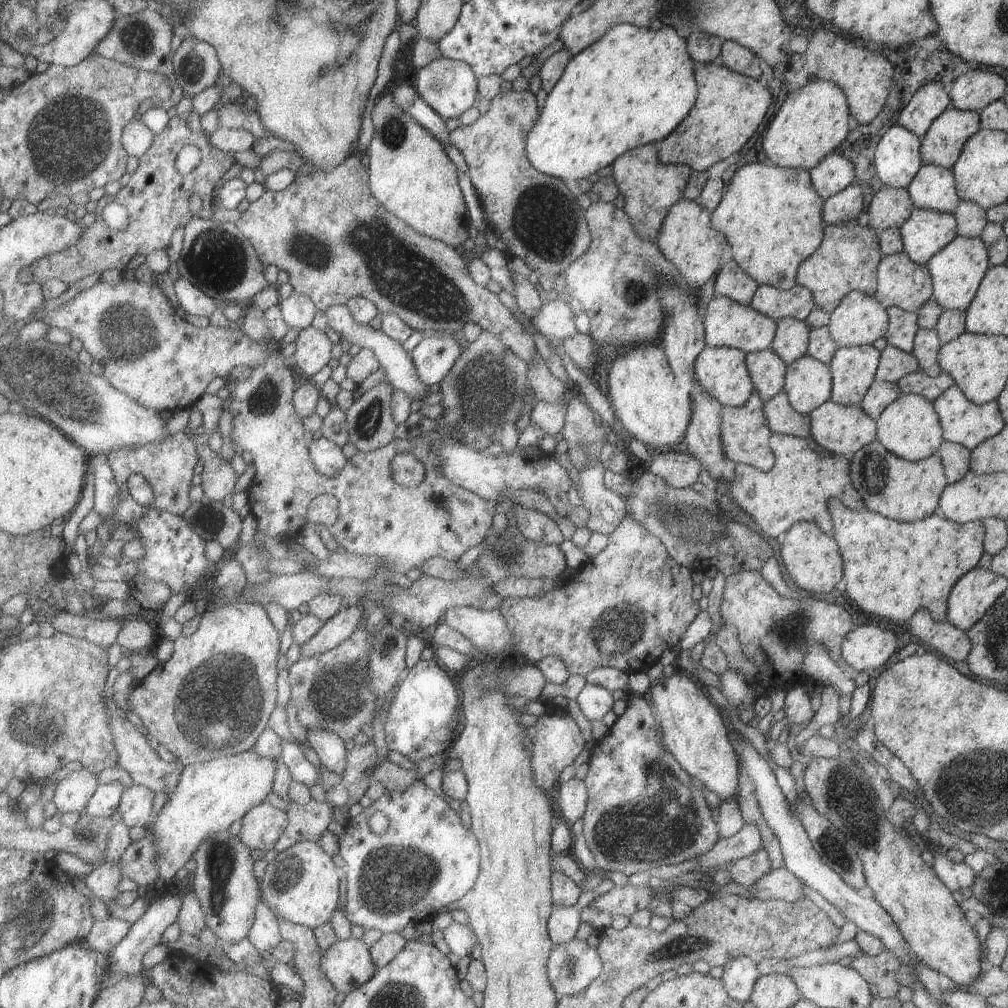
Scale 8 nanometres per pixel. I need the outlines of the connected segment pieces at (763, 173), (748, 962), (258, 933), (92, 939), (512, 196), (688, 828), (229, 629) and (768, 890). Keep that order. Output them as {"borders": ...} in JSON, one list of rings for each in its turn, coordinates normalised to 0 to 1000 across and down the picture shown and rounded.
{"borders":[[[[761,161],[739,162],[727,172],[713,202],[704,210],[704,219],[708,228],[720,236],[723,254],[741,274],[753,283],[780,289],[790,282],[790,266],[816,238],[816,199],[805,185],[804,171],[799,168],[770,166]]],[[[743,949],[722,952],[716,958],[716,977],[719,984],[735,996],[743,992],[752,965],[750,956]]],[[[265,895],[257,896],[253,917],[246,932],[264,947],[282,933],[276,907]]],[[[108,910],[103,914],[95,914],[85,934],[91,941],[100,945],[108,945],[130,925],[132,915]]],[[[525,88],[494,93],[487,106],[477,114],[471,123],[457,123],[448,131],[450,144],[456,147],[466,165],[469,183],[475,189],[481,210],[489,229],[502,241],[507,256],[513,254],[531,270],[535,270],[540,281],[547,280],[568,262],[584,246],[585,228],[579,217],[579,210],[555,176],[535,171],[524,159],[522,139],[526,127],[534,121],[535,109],[531,95]]],[[[626,688],[624,692],[625,697],[621,699],[618,708],[613,710],[604,722],[602,721],[598,732],[590,735],[585,744],[585,751],[582,756],[584,759],[583,765],[579,774],[577,774],[583,789],[579,807],[575,810],[577,812],[577,828],[590,852],[593,864],[602,865],[602,867],[606,864],[616,865],[616,867],[620,867],[622,870],[629,865],[643,864],[645,861],[652,861],[656,858],[665,858],[669,862],[674,862],[676,859],[683,857],[685,853],[689,852],[691,848],[701,845],[705,838],[708,838],[713,831],[710,816],[707,815],[704,802],[699,797],[695,783],[687,779],[685,768],[680,766],[672,754],[670,754],[670,751],[657,741],[658,738],[655,737],[652,730],[652,714],[648,704],[645,702],[644,694],[639,690],[630,688]]],[[[239,596],[235,599],[224,599],[219,601],[209,601],[207,600],[205,605],[200,609],[200,616],[197,622],[197,625],[191,629],[191,631],[188,631],[187,633],[178,633],[175,635],[175,646],[173,647],[172,653],[170,655],[167,655],[166,657],[158,657],[156,661],[145,671],[144,674],[142,674],[134,683],[132,683],[132,686],[130,687],[128,690],[128,698],[129,702],[134,705],[138,710],[141,712],[144,720],[146,720],[147,726],[155,732],[155,734],[158,736],[158,738],[161,738],[167,744],[176,752],[178,753],[185,761],[188,759],[192,759],[195,757],[202,757],[211,753],[216,753],[217,751],[224,751],[227,749],[234,749],[243,745],[249,745],[253,742],[254,737],[259,732],[261,726],[264,725],[265,718],[267,718],[267,712],[269,712],[269,708],[271,708],[271,704],[273,704],[273,688],[275,688],[275,690],[277,690],[277,687],[274,687],[275,681],[275,673],[277,673],[277,653],[279,653],[279,628],[277,627],[277,624],[273,621],[273,618],[269,615],[268,608],[265,607],[265,604],[263,601],[261,601],[259,598],[251,598],[246,596]]],[[[778,859],[772,862],[765,862],[761,867],[754,869],[750,876],[741,880],[744,890],[739,892],[749,892],[750,894],[764,894],[765,892],[775,892],[781,895],[787,895],[791,892],[799,892],[795,884],[796,877],[783,865]]]]}

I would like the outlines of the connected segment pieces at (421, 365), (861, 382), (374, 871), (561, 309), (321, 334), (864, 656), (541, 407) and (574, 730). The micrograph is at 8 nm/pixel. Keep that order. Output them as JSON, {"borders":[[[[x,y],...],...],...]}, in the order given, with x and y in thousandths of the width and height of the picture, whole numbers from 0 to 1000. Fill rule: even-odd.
{"borders":[[[[422,332],[408,348],[416,375],[432,383],[442,375],[459,349],[461,339],[456,332]]],[[[865,341],[831,344],[821,361],[824,370],[823,397],[833,402],[851,402],[862,382],[867,378],[872,356],[873,350]]],[[[414,775],[403,787],[384,785],[380,792],[369,797],[367,801],[351,812],[347,812],[342,819],[340,835],[336,839],[336,847],[343,855],[346,887],[342,897],[344,911],[362,923],[375,922],[381,926],[396,926],[402,919],[414,919],[417,915],[428,914],[430,907],[447,895],[458,892],[476,868],[478,845],[473,829],[459,819],[457,810],[447,798],[432,788],[422,776]],[[372,806],[383,808],[386,819],[380,828],[374,828],[364,815]]],[[[554,296],[548,299],[540,297],[538,304],[528,313],[528,315],[525,316],[525,319],[531,322],[531,325],[533,325],[535,331],[541,335],[548,335],[551,333],[551,335],[560,336],[563,334],[567,334],[573,329],[572,326],[570,326],[570,321],[568,320],[568,312],[569,310],[566,309],[566,305],[563,299],[558,299]]],[[[309,323],[297,329],[294,340],[294,350],[289,361],[297,368],[307,373],[318,369],[330,355],[330,339],[321,327]]],[[[848,621],[836,632],[833,652],[848,666],[863,667],[889,647],[888,631],[870,621]]],[[[563,385],[558,394],[558,399],[542,400],[533,398],[526,412],[526,419],[536,425],[541,431],[551,432],[560,422],[561,404],[560,399],[563,398],[566,392],[570,392],[568,385]]],[[[549,708],[535,710],[533,717],[522,722],[520,739],[528,750],[528,767],[530,775],[538,782],[542,789],[547,789],[549,780],[553,780],[553,770],[559,762],[566,759],[568,753],[578,744],[579,732],[569,714],[563,709]]]]}

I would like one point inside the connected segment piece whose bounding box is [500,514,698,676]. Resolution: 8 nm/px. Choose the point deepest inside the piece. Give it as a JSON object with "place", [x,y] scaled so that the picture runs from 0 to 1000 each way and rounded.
{"place":[625,597]}

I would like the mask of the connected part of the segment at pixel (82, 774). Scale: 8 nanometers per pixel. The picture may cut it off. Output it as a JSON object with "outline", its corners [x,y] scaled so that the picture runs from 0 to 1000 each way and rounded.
{"outline":[[[86,762],[70,766],[59,776],[53,790],[58,806],[82,808],[98,779],[94,767]]]}

